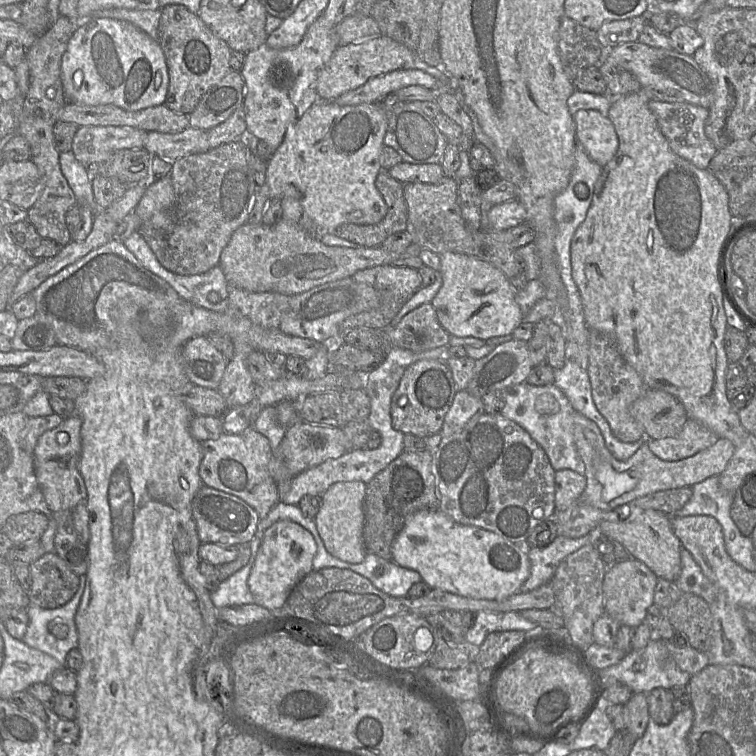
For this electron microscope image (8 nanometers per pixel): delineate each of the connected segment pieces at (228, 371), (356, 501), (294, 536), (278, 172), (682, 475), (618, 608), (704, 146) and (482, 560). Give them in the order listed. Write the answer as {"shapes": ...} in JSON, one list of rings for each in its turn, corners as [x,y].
{"shapes":[[[[233,339],[234,356],[228,362],[217,388],[225,399],[228,409],[247,405],[255,399],[256,384],[246,366],[246,359],[254,348],[240,339]]],[[[362,481],[331,485],[322,495],[322,505],[314,519],[327,551],[334,557],[353,564],[363,562],[367,554],[363,540],[366,488],[367,484]]],[[[279,520],[267,528],[262,536],[248,586],[254,603],[269,610],[281,610],[295,586],[311,571],[317,544],[311,532],[291,520]]],[[[318,100],[308,109],[304,115],[287,127],[284,139],[277,150],[272,154],[267,162],[265,191],[271,198],[282,199],[293,197],[300,202],[307,216],[317,225],[323,235],[332,234],[334,230],[344,224],[373,225],[384,219],[388,207],[381,193],[375,186],[377,175],[382,171],[382,149],[384,146],[384,136],[387,130],[388,115],[381,108],[379,103],[360,104],[356,106],[341,106],[334,101]]],[[[577,411],[574,412],[573,433],[578,454],[583,461],[583,475],[586,477],[586,488],[577,501],[607,512],[658,491],[692,487],[709,477],[718,476],[735,451],[730,440],[718,438],[713,445],[695,455],[670,462],[655,456],[645,443],[629,459],[621,461],[607,449],[597,424]]],[[[630,557],[608,567],[603,581],[604,610],[620,625],[635,628],[642,624],[648,608],[654,604],[659,578],[641,561]]],[[[650,100],[649,109],[656,117],[661,133],[671,150],[699,169],[707,169],[717,150],[705,134],[705,123],[709,116],[707,108],[688,103],[668,103]]],[[[438,509],[407,516],[392,543],[392,560],[417,571],[431,589],[473,599],[506,599],[518,593],[530,575],[528,555],[518,545],[494,532],[456,523]]]]}

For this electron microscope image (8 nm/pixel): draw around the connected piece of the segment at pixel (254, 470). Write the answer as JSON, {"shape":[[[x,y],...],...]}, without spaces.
{"shape":[[[249,427],[240,434],[223,432],[218,438],[201,442],[203,458],[199,475],[204,485],[235,495],[253,507],[259,519],[264,519],[280,501],[278,487],[271,476],[274,451],[269,439],[255,428]]]}

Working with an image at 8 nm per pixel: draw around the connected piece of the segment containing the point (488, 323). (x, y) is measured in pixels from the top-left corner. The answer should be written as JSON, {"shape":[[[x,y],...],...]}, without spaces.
{"shape":[[[445,252],[440,255],[440,262],[442,285],[431,305],[441,326],[451,336],[488,340],[513,334],[524,321],[515,300],[516,291],[502,271],[485,261],[459,253]]]}

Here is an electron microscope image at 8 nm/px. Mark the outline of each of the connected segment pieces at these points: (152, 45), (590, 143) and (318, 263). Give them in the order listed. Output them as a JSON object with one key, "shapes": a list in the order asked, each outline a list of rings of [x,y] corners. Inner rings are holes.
{"shapes":[[[[99,16],[77,25],[62,56],[60,75],[68,102],[112,104],[128,111],[164,104],[169,85],[166,58],[158,40],[127,21]]],[[[580,110],[573,116],[576,140],[587,155],[601,167],[616,154],[618,136],[608,116],[596,110]]],[[[283,218],[273,226],[250,223],[240,226],[223,249],[219,266],[226,280],[240,289],[293,296],[328,282],[352,277],[360,270],[392,265],[398,259],[401,259],[401,251],[391,252],[381,247],[327,246],[298,223]]]]}

